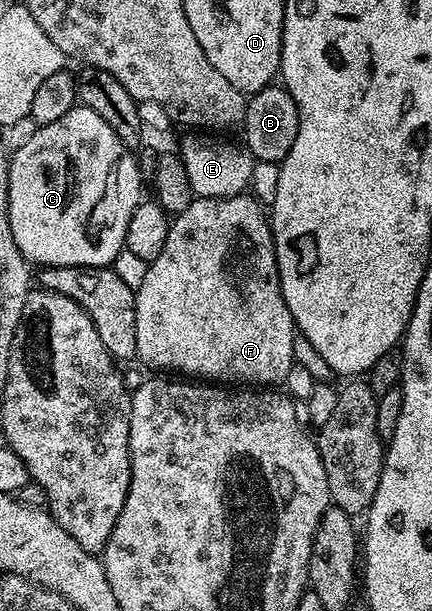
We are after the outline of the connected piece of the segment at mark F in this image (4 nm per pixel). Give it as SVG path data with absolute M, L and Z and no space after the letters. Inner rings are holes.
M250 194L227 197L203 197L192 199L186 210L171 220L169 238L165 247L155 260L147 265L145 282L135 289L135 309L137 310L137 350L138 363L148 364L151 368L172 368L172 373L187 378L198 378L203 382L214 382L219 386L279 386L279 383L296 367L293 358L293 342L297 335L295 319L285 306L285 298L279 281L279 267L275 257L275 238L271 235L268 213Z

